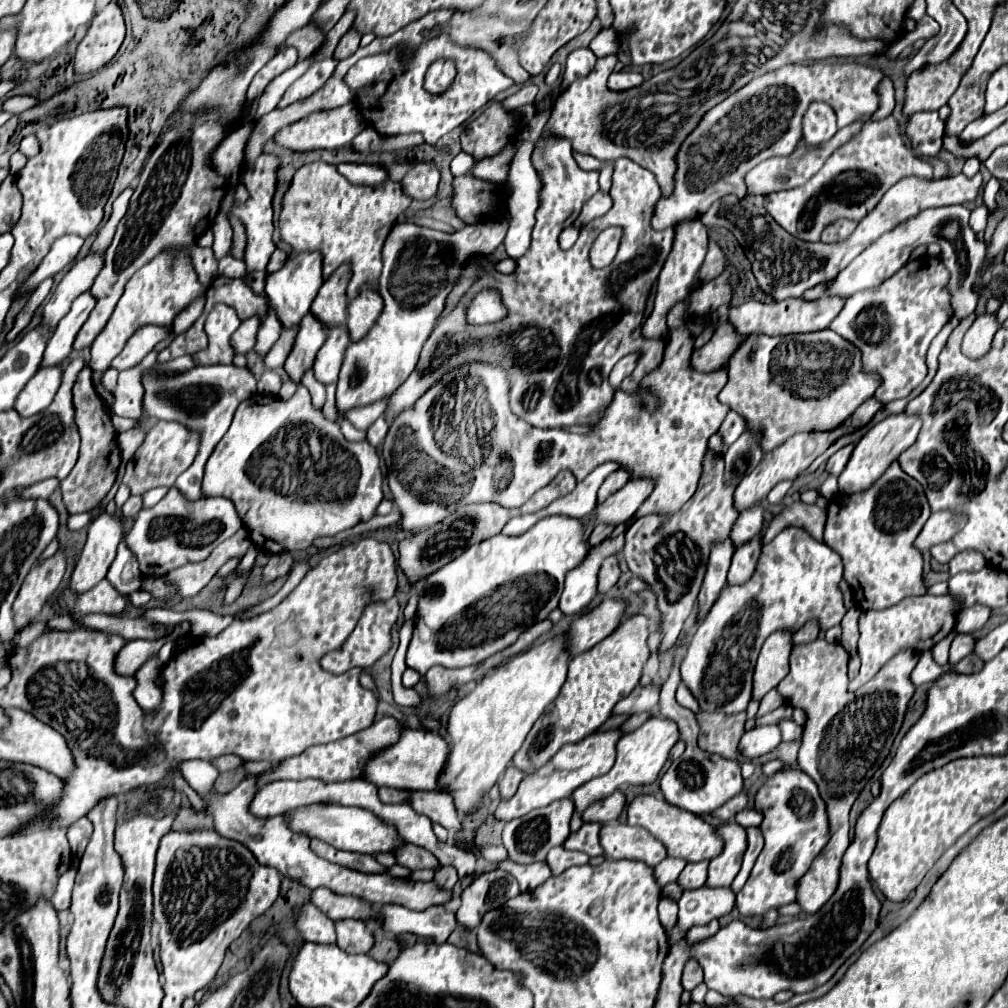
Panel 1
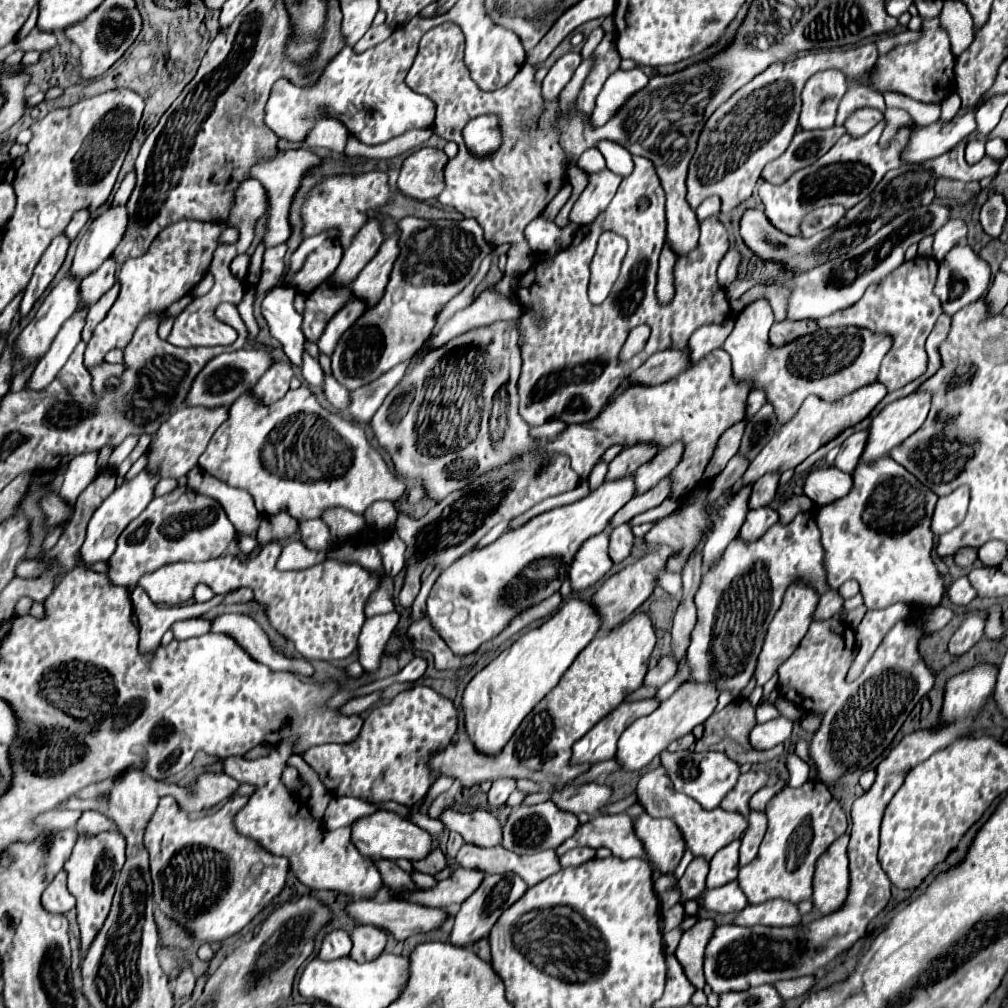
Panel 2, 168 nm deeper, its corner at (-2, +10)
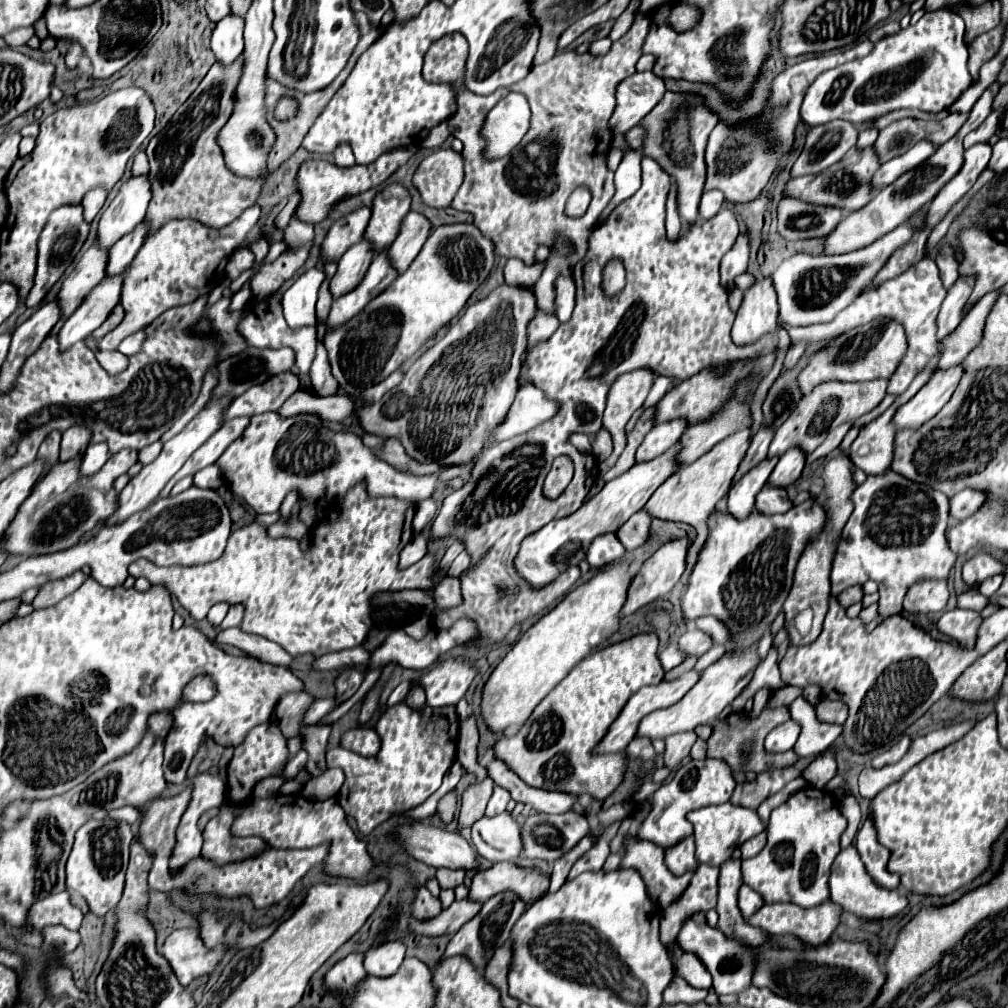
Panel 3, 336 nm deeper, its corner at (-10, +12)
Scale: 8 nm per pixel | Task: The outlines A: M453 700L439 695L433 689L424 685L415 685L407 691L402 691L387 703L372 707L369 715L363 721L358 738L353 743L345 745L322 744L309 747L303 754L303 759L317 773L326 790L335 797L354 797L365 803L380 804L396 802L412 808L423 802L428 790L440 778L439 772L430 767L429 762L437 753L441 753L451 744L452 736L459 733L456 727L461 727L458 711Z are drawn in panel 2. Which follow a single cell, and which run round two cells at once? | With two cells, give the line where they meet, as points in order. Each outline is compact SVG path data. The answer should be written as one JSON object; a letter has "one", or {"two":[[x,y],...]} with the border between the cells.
{"A":"one"}

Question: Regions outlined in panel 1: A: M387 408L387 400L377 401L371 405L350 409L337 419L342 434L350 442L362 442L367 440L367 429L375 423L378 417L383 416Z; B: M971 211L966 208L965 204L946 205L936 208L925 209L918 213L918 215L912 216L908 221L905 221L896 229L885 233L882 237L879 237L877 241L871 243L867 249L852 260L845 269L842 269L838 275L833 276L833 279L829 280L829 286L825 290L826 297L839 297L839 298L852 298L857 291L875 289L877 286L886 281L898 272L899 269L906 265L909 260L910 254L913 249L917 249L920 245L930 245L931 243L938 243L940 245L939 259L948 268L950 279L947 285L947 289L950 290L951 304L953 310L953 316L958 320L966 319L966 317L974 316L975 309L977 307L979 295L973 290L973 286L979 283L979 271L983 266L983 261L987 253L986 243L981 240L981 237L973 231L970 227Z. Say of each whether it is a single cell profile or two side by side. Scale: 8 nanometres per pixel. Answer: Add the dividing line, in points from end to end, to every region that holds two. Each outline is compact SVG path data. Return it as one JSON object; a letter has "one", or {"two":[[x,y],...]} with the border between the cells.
{"A":{"two":[[341,415],[358,429],[366,431]]},"B":"one"}

